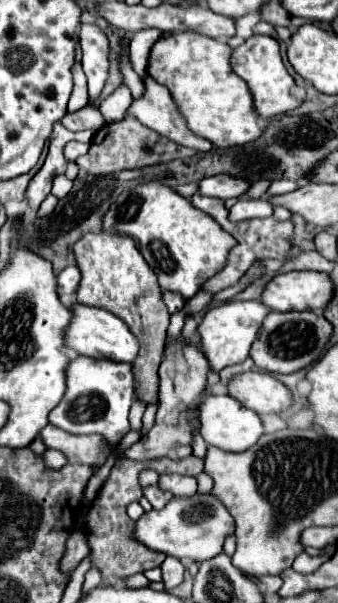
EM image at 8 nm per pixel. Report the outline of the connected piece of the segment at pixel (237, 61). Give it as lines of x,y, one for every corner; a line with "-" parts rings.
266,35
248,37
240,47
236,47
232,51
230,67
238,77
242,77
246,83
250,83
250,93
252,93
252,99
254,99
254,111
260,117
268,119
268,117
286,113
290,109
296,109
300,105
300,101
290,95
294,79
290,77
290,73
286,71
286,67
282,63
276,39
266,37

